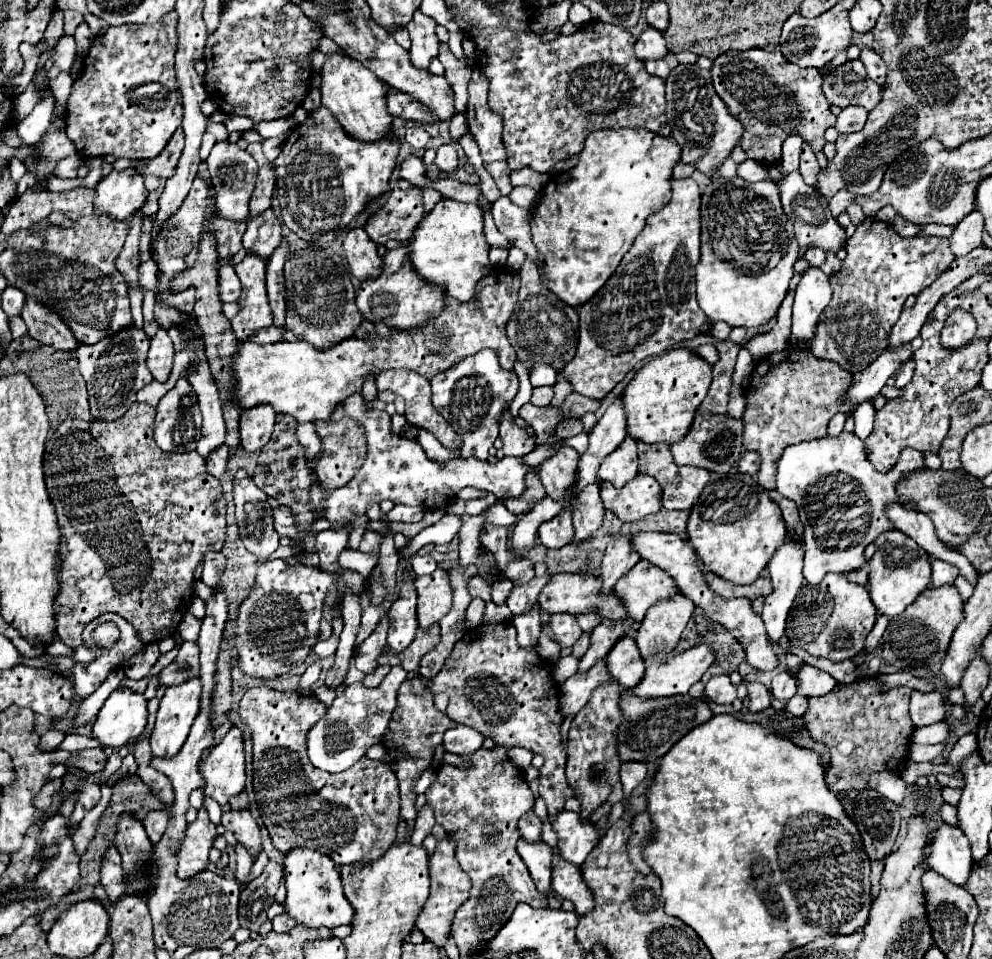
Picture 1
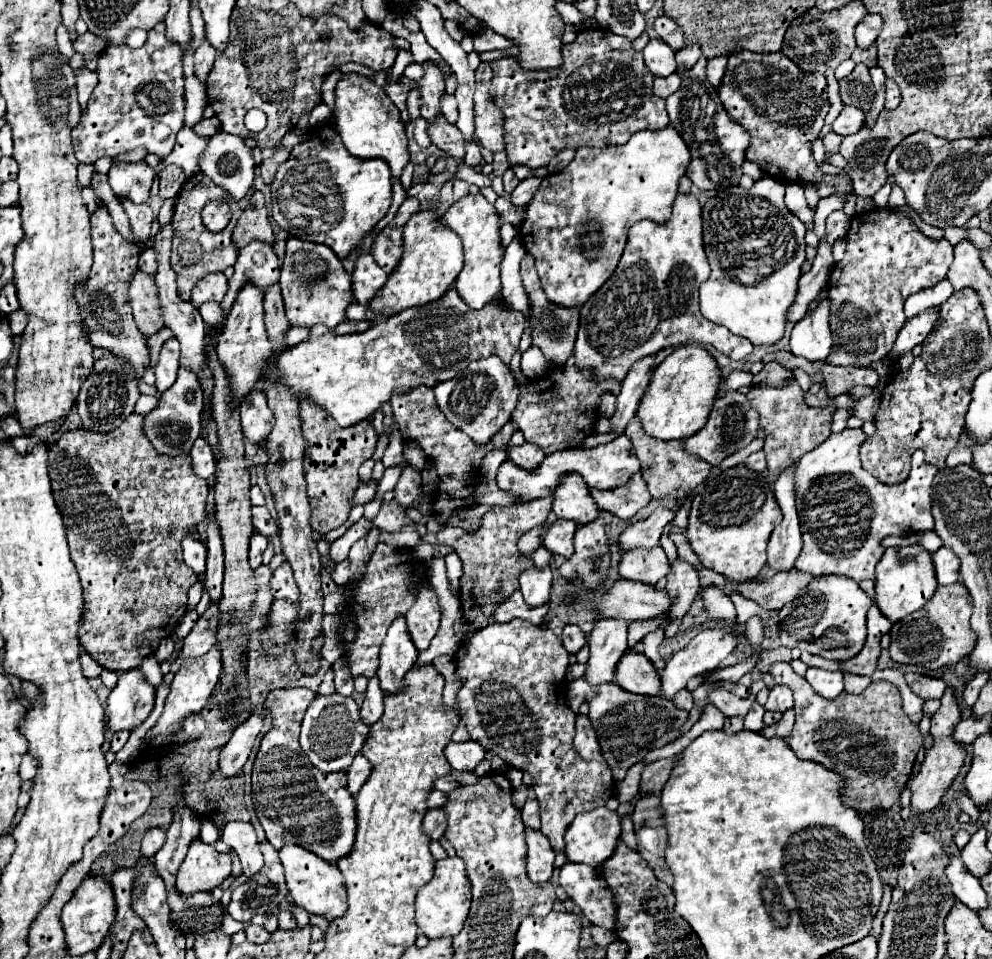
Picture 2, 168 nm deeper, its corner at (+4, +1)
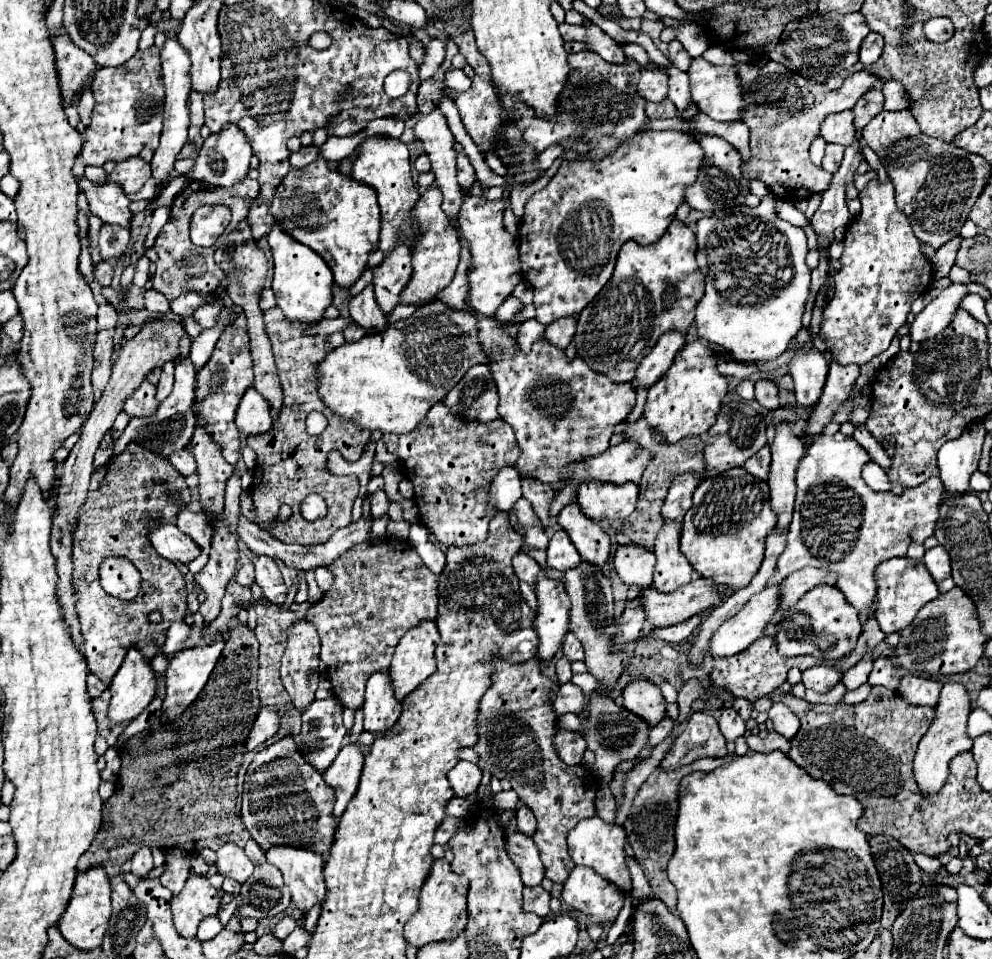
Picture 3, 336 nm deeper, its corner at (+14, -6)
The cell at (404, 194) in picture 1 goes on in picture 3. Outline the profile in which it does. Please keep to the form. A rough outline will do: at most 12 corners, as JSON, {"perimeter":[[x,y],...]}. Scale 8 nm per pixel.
{"perimeter":[[398,245],[374,269],[374,291],[384,315],[400,305],[412,277],[410,247]]}

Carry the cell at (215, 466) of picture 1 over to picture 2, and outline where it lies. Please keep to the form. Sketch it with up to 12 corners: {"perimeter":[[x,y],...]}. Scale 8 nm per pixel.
{"perimeter":[[206,438],[190,450],[194,472],[210,480],[216,472],[214,450]]}

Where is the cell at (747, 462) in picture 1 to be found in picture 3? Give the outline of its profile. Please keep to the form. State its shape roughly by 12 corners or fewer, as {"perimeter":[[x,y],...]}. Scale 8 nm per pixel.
{"perimeter":[[770,447],[752,455],[744,467],[748,473],[768,479]]}

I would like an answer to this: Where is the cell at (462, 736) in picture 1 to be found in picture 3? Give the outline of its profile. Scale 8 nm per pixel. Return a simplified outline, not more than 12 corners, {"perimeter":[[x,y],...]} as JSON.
{"perimeter":[[460,761],[448,773],[456,797],[476,793],[482,771]]}

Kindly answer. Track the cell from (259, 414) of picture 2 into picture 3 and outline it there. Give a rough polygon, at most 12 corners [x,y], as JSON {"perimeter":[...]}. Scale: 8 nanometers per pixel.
{"perimeter":[[250,387],[236,413],[244,435],[272,427],[270,403]]}

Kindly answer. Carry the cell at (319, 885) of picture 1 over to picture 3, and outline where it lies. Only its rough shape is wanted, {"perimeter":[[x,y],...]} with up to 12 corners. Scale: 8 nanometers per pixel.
{"perimeter":[[290,845],[266,851],[298,909],[324,901],[324,857]]}

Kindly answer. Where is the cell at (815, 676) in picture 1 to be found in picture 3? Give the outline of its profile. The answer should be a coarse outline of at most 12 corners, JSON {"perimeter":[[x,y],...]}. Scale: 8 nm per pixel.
{"perimeter":[[816,665],[802,673],[806,689],[828,693],[840,681],[838,667]]}

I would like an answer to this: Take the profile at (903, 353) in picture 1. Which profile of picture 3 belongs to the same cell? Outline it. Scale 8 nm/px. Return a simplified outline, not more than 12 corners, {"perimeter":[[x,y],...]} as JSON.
{"perimeter":[[954,283],[910,323],[918,343],[954,319],[968,287]]}

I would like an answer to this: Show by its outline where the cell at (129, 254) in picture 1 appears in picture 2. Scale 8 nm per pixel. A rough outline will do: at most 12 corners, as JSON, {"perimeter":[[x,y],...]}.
{"perimeter":[[136,270],[128,286],[144,336],[164,326],[152,276]]}

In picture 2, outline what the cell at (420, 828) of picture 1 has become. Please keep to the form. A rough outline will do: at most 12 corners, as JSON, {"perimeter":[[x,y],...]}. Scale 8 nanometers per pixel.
{"perimeter":[[430,808],[422,830],[430,840],[444,834],[446,816],[440,808]]}

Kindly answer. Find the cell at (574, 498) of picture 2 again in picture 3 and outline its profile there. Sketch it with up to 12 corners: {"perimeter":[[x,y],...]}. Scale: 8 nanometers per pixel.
{"perimeter":[[576,503],[558,515],[580,557],[604,571],[610,537]]}

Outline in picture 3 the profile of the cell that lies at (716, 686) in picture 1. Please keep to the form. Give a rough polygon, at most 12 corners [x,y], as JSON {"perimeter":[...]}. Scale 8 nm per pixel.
{"perimeter":[[722,709],[720,731],[728,741],[744,735],[744,719]]}

